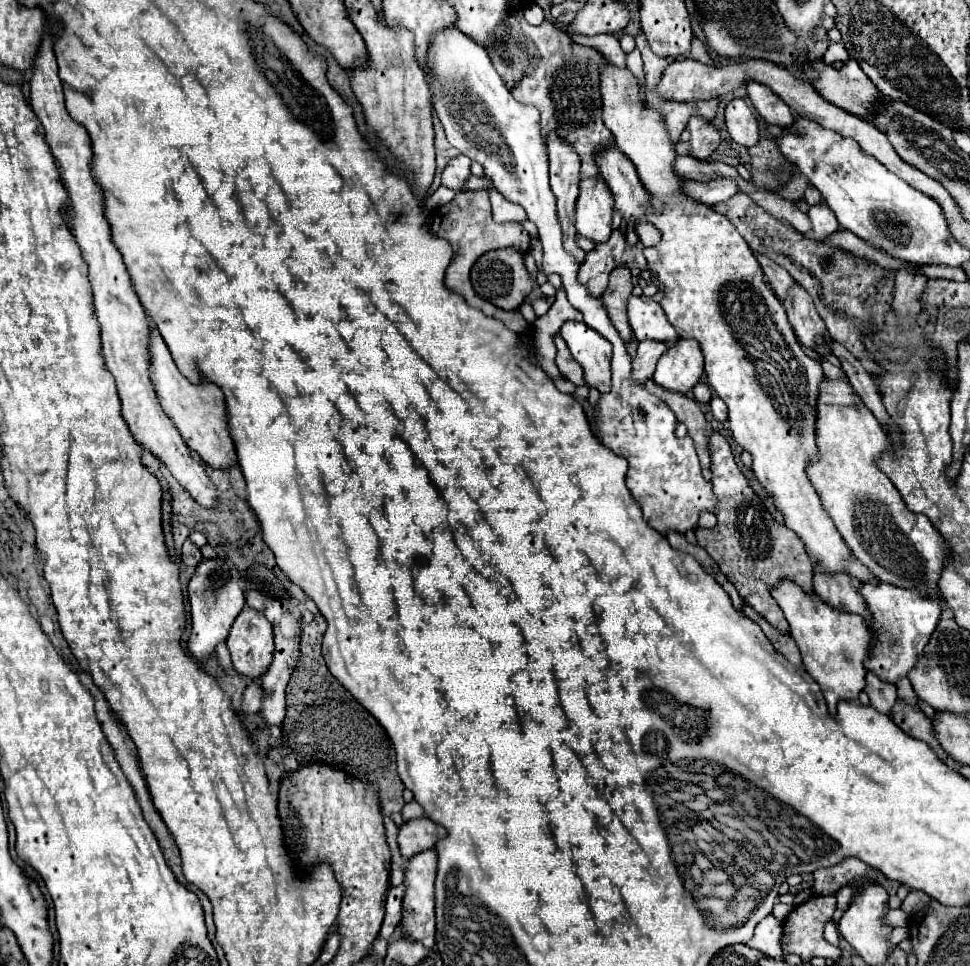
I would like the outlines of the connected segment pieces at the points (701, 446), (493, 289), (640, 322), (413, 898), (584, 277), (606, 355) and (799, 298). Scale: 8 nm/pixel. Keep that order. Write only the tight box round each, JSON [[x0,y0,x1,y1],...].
[[645,380,713,468],[471,248,533,310],[627,296,679,342],[401,850,437,948],[579,230,647,298],[559,320,611,392],[783,284,825,350]]

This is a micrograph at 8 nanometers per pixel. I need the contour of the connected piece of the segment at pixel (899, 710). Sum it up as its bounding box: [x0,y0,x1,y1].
[891,700,947,762]

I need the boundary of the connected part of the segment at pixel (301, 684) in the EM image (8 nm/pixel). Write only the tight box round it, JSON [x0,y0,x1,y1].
[281,614,405,814]

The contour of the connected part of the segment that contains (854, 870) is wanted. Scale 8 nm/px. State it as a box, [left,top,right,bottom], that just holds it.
[815,858,873,894]

